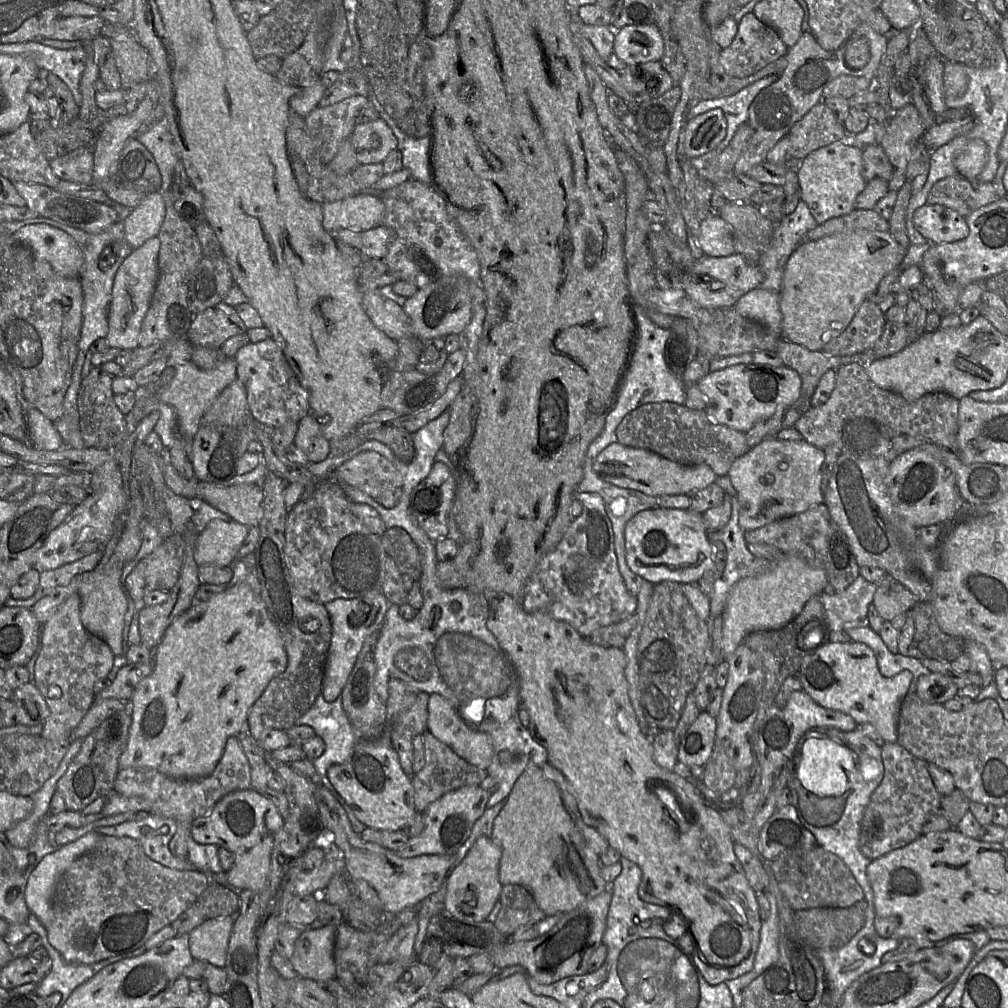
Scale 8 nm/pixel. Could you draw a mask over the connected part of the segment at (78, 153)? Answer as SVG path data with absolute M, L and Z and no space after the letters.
M78 148L50 161L53 173L63 181L90 185L93 182L93 152Z

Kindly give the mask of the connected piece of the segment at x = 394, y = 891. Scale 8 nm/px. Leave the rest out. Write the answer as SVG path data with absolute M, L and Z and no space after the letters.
M321 783L317 784L314 797L324 824L330 834L330 841L340 850L345 860L349 878L365 881L378 895L382 907L393 913L414 907L436 892L454 863L455 855L421 855L402 858L396 851L383 848L375 843L365 842L351 827L343 806Z

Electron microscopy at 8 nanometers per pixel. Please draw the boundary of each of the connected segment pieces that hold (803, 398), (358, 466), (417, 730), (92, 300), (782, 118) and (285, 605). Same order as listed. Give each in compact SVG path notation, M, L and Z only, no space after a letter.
M783 337L778 341L775 351L784 366L797 371L802 379L800 396L787 408L782 421L783 427L794 427L796 421L812 407L812 396L821 376L826 371L837 370L843 365L855 362L855 357L828 355L822 350L812 351Z
M372 451L359 453L343 463L329 480L353 486L386 508L397 505L403 490L401 473L389 460Z
M418 693L415 702L398 716L390 730L390 742L398 754L400 766L411 777L414 775L412 740L427 730L428 698L427 693Z
M41 216L23 221L25 225L43 223L64 231L72 238L75 245L82 252L84 258L84 263L80 273L80 281L84 294L84 304L83 322L78 344L78 355L74 366L71 383L64 396L64 415L59 420L53 422L65 444L67 432L70 430L70 423L80 424L78 394L83 380L82 370L84 367L86 353L90 349L93 342L101 338L106 338L108 334L108 311L111 303L114 278L120 265L126 257L132 253L133 249L125 239L123 221L117 221L97 234L90 234L83 230L69 227Z
M861 24L853 37L864 37L870 47L870 59L862 68L851 67L845 59L846 41L835 51L820 46L810 30L802 33L799 40L787 50L787 67L777 81L762 89L748 109L748 124L752 135L734 166L734 172L747 175L755 165L765 161L769 150L800 120L815 104L822 100L825 86L840 75L867 77L874 80L881 58L886 51L887 37L875 32L867 24Z
M268 472L262 485L263 516L258 523L259 541L255 548L260 596L280 634L287 653L285 670L273 678L248 714L248 732L258 742L271 730L286 731L296 724L322 692L325 665L332 636L332 623L324 604L301 596L288 569L285 554L285 525L288 508L284 503L288 482Z

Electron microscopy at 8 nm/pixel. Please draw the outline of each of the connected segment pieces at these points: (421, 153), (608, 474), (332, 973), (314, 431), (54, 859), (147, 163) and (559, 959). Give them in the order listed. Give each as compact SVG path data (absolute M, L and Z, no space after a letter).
M370 87L370 102L375 106L380 117L392 128L398 139L398 149L402 153L403 168L411 173L411 179L425 184L431 184L430 151L431 135L422 138L413 138L405 134L387 114L384 107L376 100Z
M618 442L611 443L599 453L595 457L592 467L594 472L606 482L655 497L690 495L715 483L718 477L708 465L682 465L647 449L629 447Z
M304 928L295 943L289 962L300 977L325 983L336 977L334 947L336 928Z
M309 413L298 423L294 444L307 457L309 463L317 463L329 456L330 442L322 435L315 417Z
M89 832L45 855L30 873L24 890L29 912L45 927L53 919L56 886L64 871L79 857L92 851L100 834Z
M137 138L130 139L117 160L117 183L145 195L160 191L162 178L151 152Z
M611 886L592 899L584 902L572 911L563 913L558 923L548 932L533 940L508 942L492 949L495 968L503 969L512 965L519 965L526 969L527 975L541 984L551 984L565 977L588 973L588 961L593 951L602 943L606 930L607 917L612 898Z

